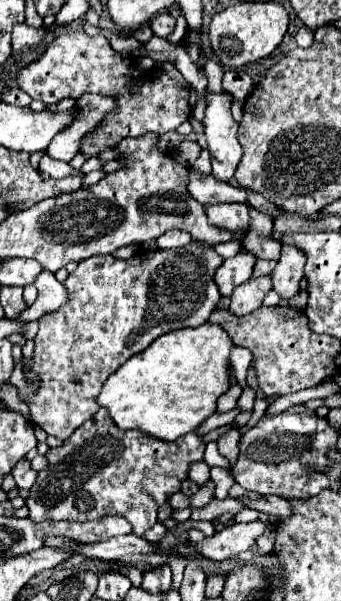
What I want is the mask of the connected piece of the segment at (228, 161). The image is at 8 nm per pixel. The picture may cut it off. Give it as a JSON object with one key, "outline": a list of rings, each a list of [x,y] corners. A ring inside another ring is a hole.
{"outline":[[[223,92],[223,96],[205,94],[205,100],[207,110],[203,126],[211,152],[213,176],[221,182],[229,182],[235,176],[237,164],[243,156],[241,144],[237,140],[239,124],[231,116],[231,98],[227,92]]]}

